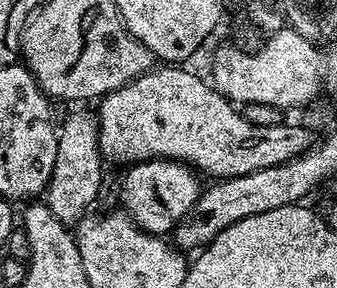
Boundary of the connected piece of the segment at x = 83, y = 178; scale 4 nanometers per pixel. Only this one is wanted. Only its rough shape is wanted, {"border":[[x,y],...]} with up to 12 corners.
{"border":[[70,113],[46,189],[54,218],[79,225],[106,164],[97,117]]}

